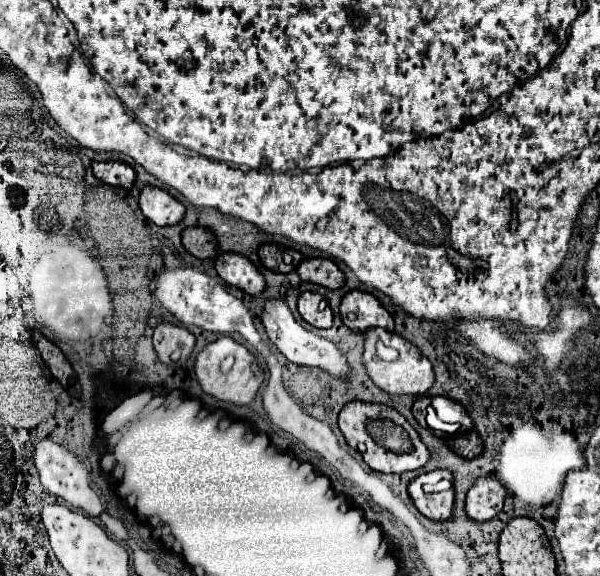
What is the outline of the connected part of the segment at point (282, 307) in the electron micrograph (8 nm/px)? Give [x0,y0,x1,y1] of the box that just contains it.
[261,298,349,378]

